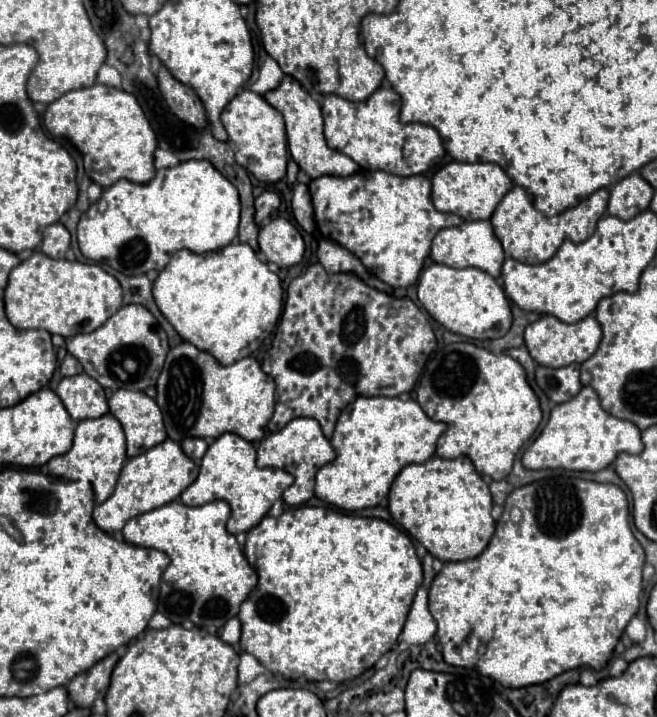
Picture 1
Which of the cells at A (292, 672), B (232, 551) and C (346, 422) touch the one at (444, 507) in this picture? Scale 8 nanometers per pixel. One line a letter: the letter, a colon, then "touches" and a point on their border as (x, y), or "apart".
A: touches (406, 532)
B: apart
C: touches (401, 470)

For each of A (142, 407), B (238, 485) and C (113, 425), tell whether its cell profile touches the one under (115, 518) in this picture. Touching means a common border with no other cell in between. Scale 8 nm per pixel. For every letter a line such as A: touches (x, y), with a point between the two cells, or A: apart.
A: touches (147, 449)
B: touches (193, 482)
C: touches (115, 484)

